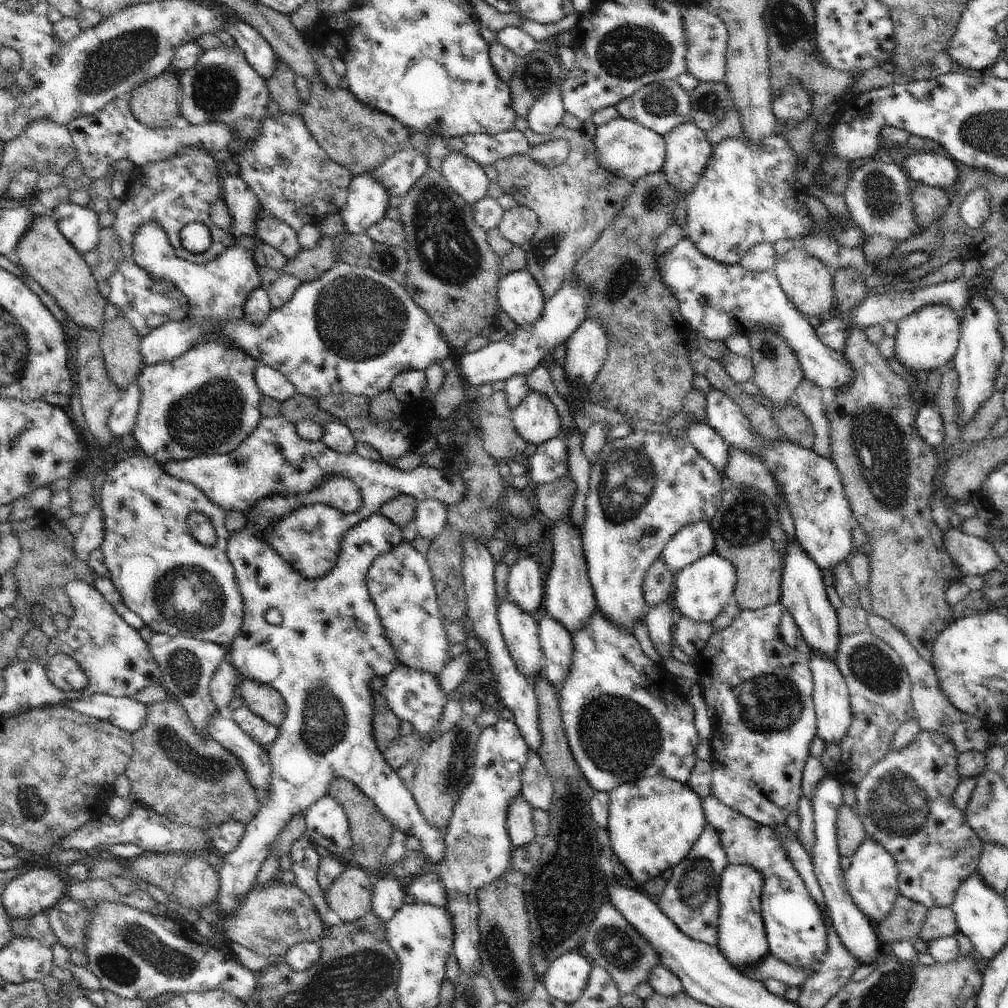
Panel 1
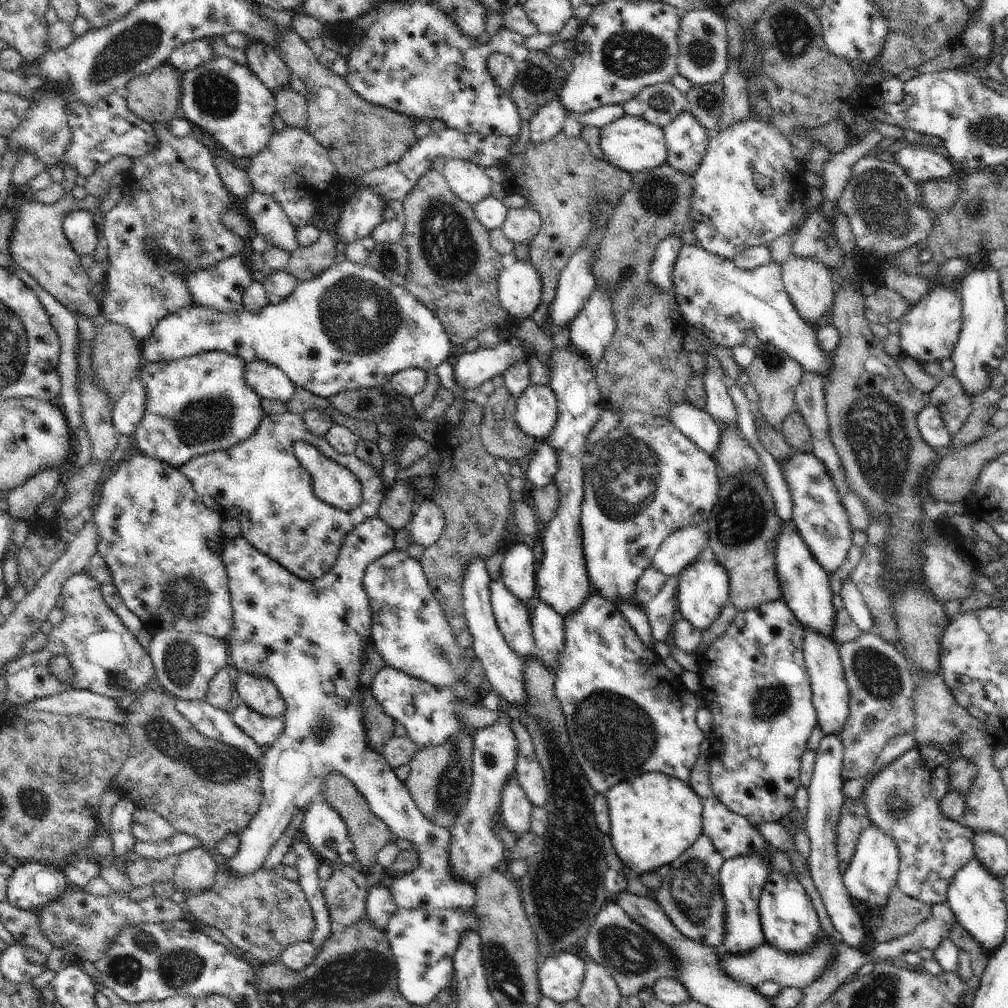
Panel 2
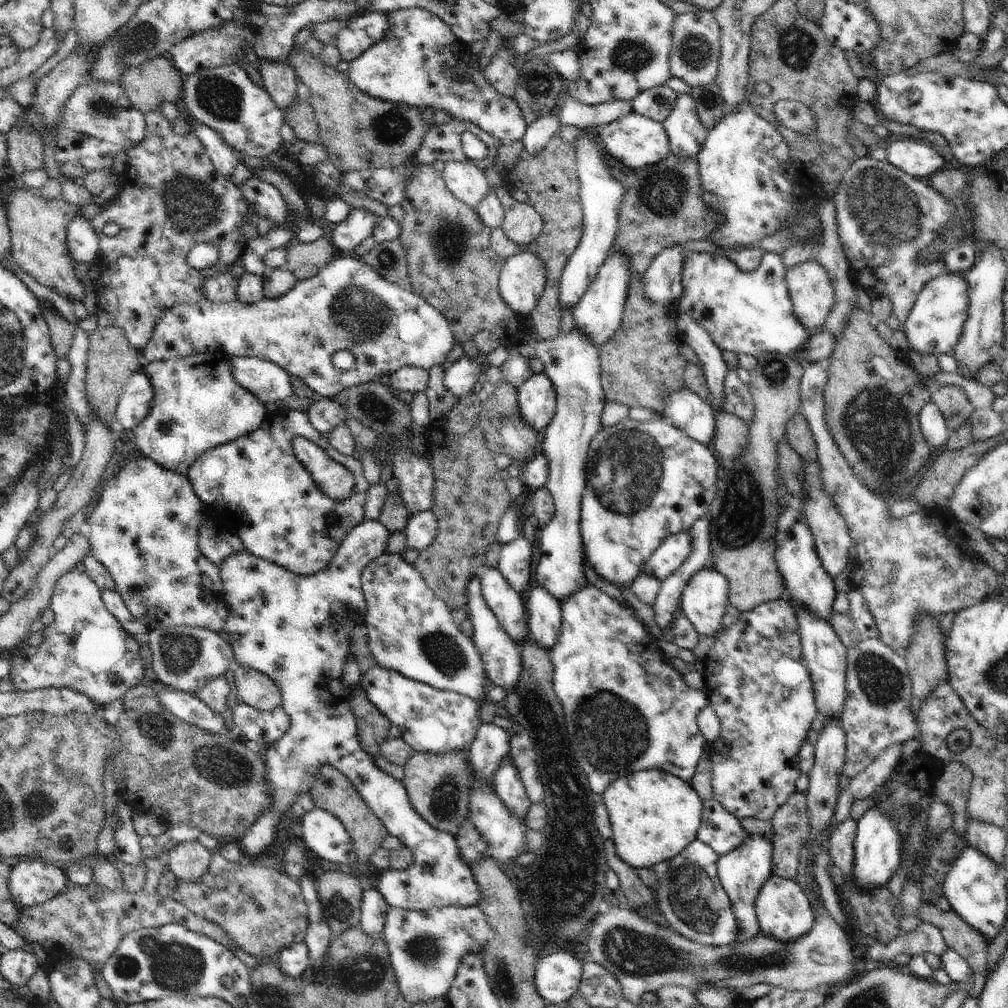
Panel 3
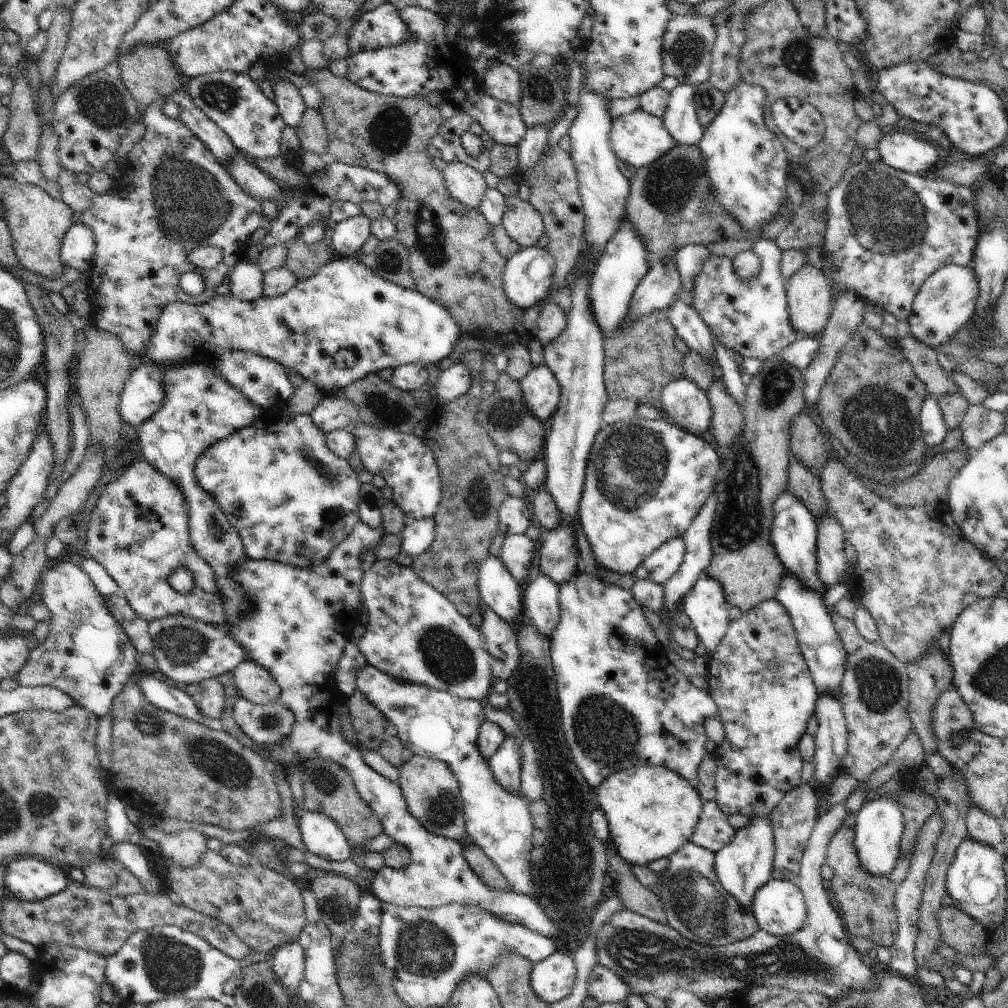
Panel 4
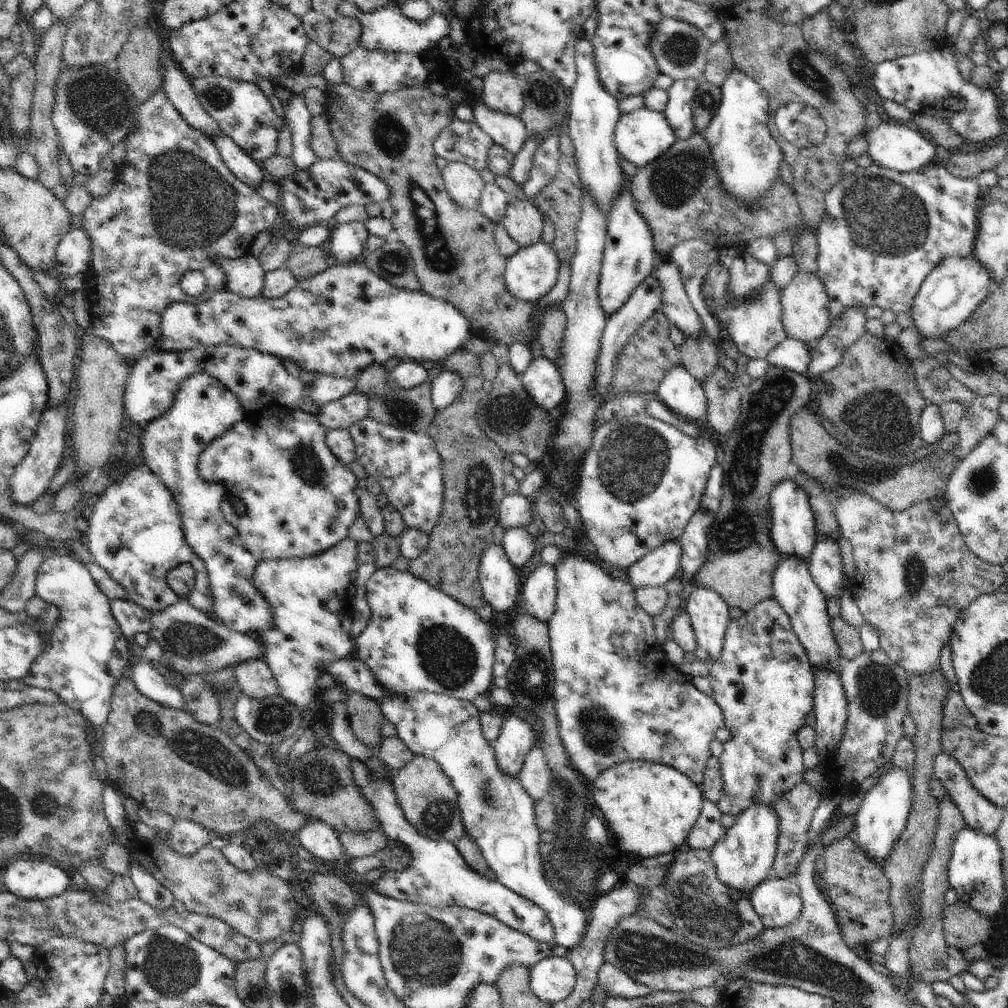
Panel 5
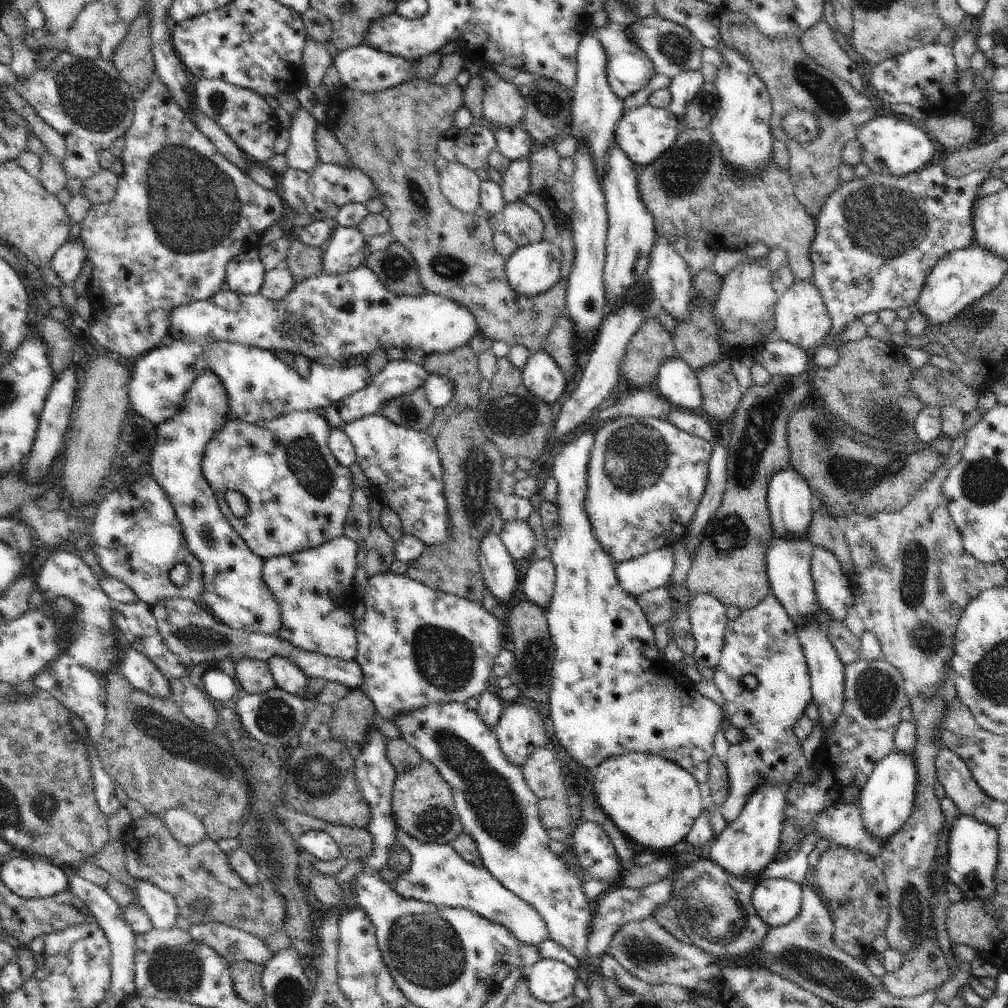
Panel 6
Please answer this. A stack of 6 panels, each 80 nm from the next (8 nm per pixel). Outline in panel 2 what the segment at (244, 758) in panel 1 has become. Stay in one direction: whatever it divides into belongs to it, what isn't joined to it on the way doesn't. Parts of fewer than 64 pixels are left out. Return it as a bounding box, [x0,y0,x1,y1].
[172,698,262,770]

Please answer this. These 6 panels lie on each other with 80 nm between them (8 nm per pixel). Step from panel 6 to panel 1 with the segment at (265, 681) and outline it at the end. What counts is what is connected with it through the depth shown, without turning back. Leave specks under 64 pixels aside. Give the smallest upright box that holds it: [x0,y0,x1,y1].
[239,678,287,727]

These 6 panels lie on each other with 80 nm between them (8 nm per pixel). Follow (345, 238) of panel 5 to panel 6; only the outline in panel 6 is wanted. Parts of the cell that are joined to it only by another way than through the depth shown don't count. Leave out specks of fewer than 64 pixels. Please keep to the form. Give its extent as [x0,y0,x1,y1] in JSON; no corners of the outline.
[322,227,366,273]

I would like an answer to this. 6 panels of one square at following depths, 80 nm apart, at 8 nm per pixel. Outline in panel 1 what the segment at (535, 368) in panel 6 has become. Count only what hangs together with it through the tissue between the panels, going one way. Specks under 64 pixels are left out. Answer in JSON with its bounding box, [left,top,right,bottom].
[513,391,562,447]

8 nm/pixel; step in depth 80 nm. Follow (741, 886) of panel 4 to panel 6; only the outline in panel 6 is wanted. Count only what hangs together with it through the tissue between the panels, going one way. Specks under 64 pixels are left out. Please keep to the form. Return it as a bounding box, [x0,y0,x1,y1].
[709,783,789,879]

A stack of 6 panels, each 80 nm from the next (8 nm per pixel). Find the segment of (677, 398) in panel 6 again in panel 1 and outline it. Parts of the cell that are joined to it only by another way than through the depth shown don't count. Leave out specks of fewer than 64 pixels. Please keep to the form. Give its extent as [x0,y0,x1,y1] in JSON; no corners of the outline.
[686,422,730,473]

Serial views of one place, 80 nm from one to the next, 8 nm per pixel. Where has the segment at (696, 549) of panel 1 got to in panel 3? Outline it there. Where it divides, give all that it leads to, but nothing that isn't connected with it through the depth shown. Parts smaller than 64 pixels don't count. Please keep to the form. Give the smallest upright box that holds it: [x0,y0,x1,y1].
[642,530,692,582]

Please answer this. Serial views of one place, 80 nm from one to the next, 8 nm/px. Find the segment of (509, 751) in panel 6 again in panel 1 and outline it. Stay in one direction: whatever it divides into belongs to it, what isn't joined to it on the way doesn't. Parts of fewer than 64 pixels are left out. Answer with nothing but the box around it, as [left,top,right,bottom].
[506,794,538,849]

